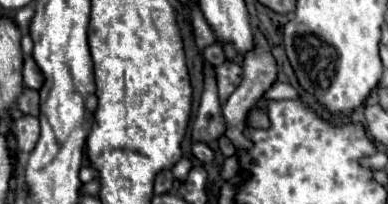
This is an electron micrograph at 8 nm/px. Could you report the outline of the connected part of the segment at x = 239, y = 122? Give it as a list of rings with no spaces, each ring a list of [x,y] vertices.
[[[255,31],[255,45],[251,51],[247,51],[243,55],[243,81],[241,85],[229,95],[229,99],[225,103],[221,103],[221,111],[223,111],[223,119],[225,119],[225,137],[229,137],[235,143],[236,149],[247,149],[251,147],[251,143],[245,139],[243,135],[243,127],[245,127],[245,117],[247,111],[257,103],[257,99],[275,83],[277,79],[277,63],[271,55],[269,43],[265,39],[265,35],[261,31]]]

